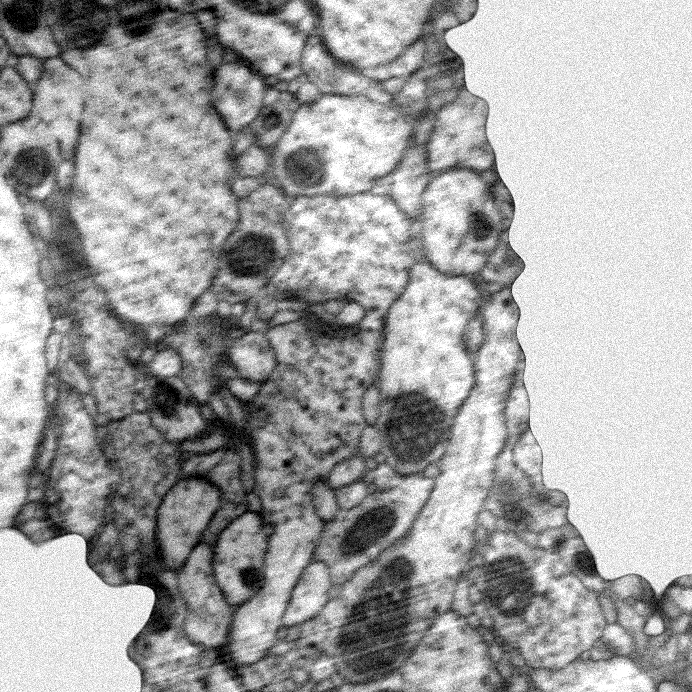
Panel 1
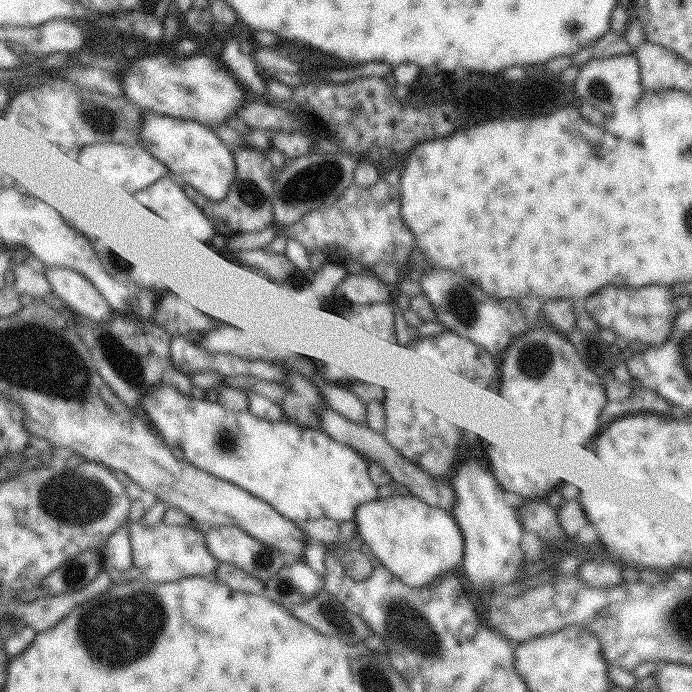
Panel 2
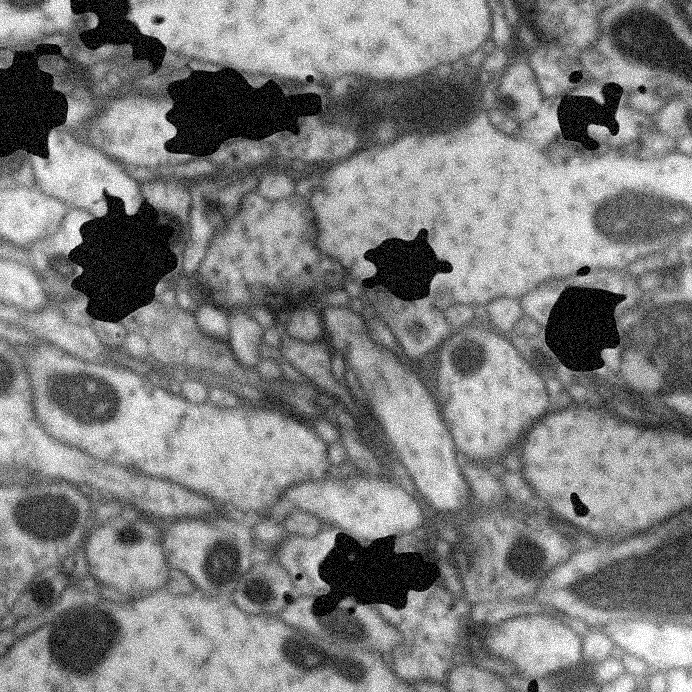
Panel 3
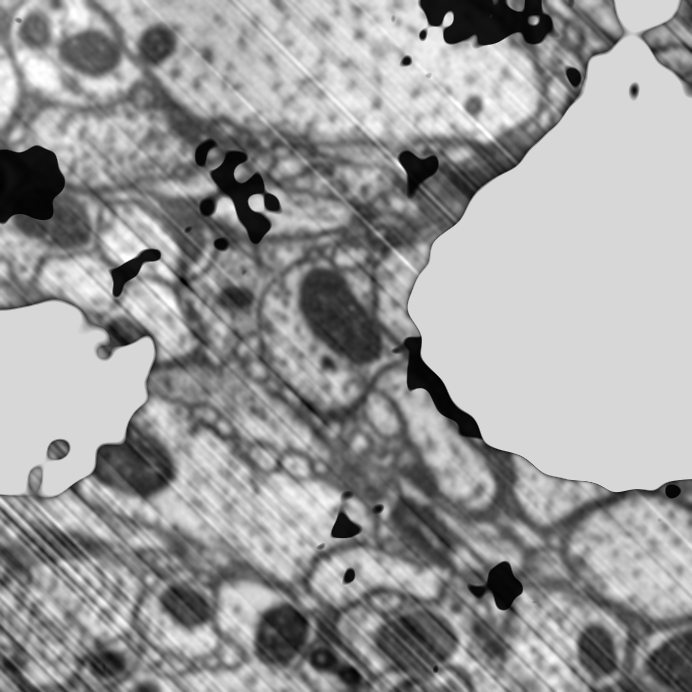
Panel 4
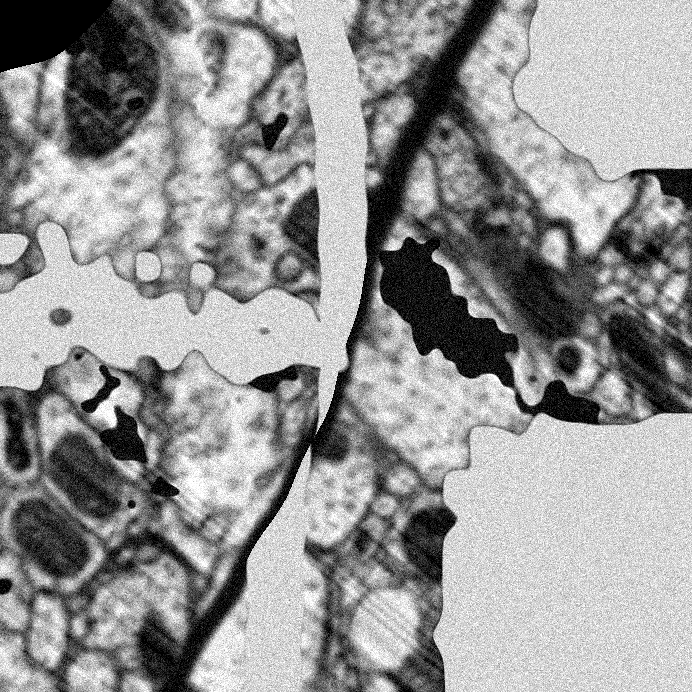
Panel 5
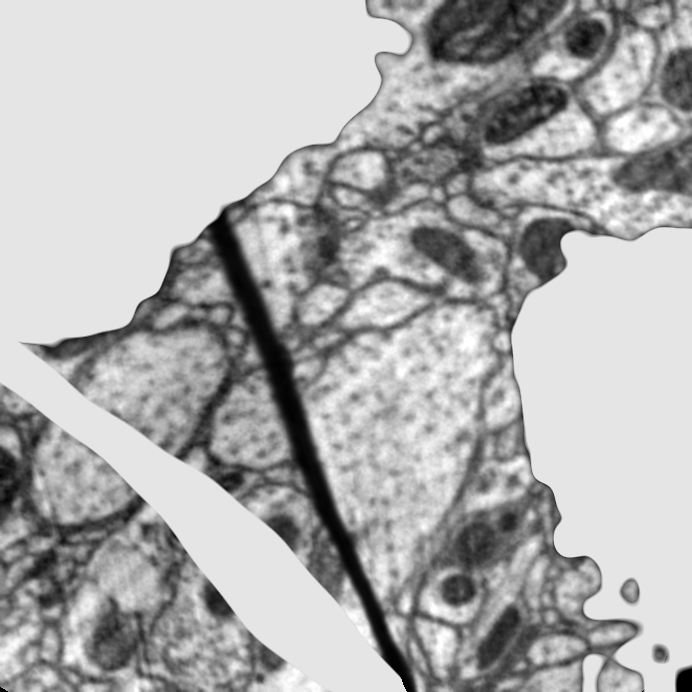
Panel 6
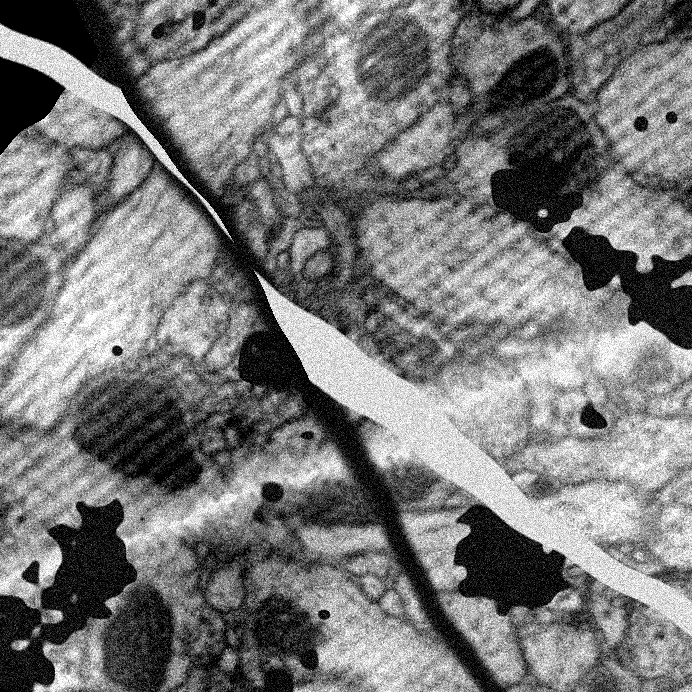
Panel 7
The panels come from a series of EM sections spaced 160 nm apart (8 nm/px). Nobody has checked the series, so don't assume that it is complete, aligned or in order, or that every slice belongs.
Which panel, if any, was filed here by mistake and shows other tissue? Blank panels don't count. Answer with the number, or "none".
7

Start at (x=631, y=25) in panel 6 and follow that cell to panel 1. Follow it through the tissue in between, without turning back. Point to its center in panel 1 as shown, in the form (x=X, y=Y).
(x=208, y=619)

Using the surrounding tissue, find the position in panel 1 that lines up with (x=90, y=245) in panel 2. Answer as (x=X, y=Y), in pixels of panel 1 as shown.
(x=247, y=616)

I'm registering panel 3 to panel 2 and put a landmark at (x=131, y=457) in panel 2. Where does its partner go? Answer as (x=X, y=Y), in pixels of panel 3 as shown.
(x=95, y=464)

